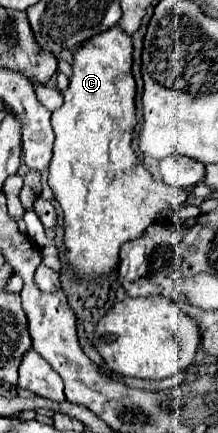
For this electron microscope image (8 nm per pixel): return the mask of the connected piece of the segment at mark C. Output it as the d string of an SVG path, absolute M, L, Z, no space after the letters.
M119 26L81 44L73 52L69 86L61 92L63 106L51 118L55 146L49 186L65 216L67 262L87 282L95 282L99 274L109 274L119 262L123 242L139 238L161 210L177 212L189 196L181 188L155 182L131 150L131 132L137 124L131 52L131 36Z

